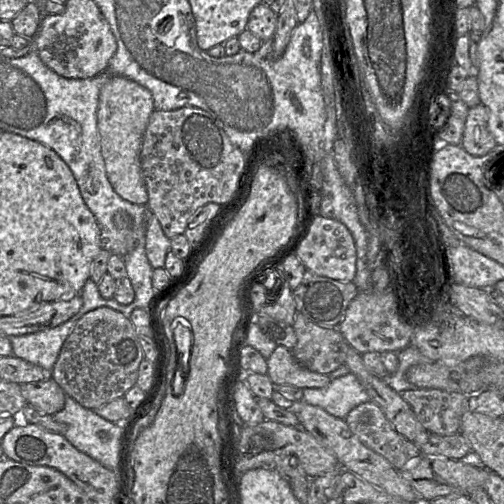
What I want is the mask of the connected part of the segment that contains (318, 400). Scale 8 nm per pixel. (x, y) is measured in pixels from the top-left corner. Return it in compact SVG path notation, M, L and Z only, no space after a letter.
M348 373L331 380L326 387L303 388L302 401L345 419L353 408L370 401L370 398L358 378Z

